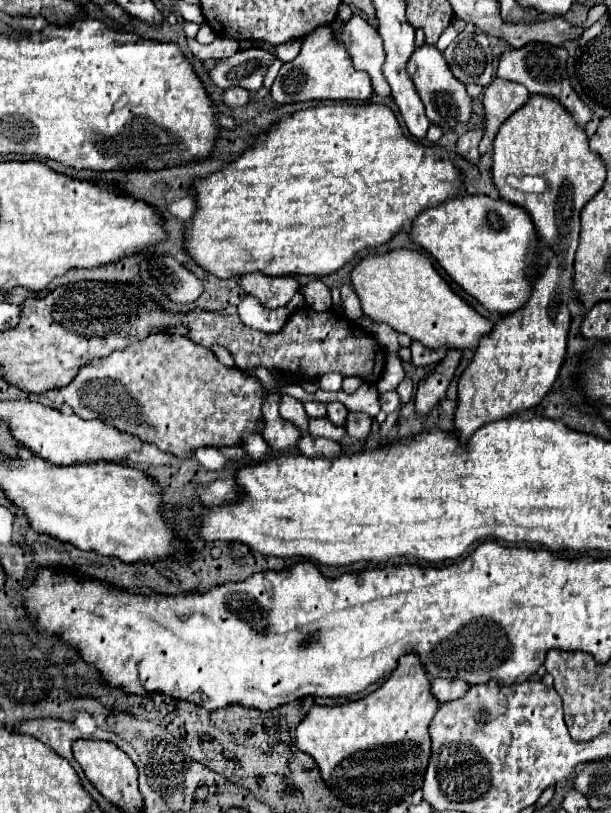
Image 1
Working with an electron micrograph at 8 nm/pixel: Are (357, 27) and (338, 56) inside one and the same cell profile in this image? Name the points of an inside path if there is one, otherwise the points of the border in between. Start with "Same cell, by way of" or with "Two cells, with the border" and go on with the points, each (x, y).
Two cells, with the border (334, 32), (335, 37), (348, 49), (354, 68), (370, 75), (375, 93)

